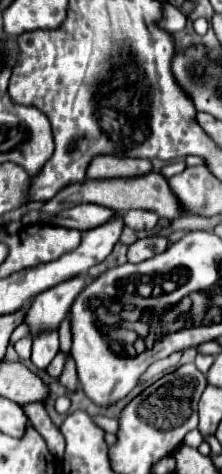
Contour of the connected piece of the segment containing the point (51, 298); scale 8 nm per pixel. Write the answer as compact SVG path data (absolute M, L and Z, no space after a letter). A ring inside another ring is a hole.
M74 276L66 282L60 282L58 286L52 286L40 292L32 300L28 314L26 314L26 324L30 324L32 334L58 328L58 324L66 318L74 298L84 286L86 286L86 278Z

